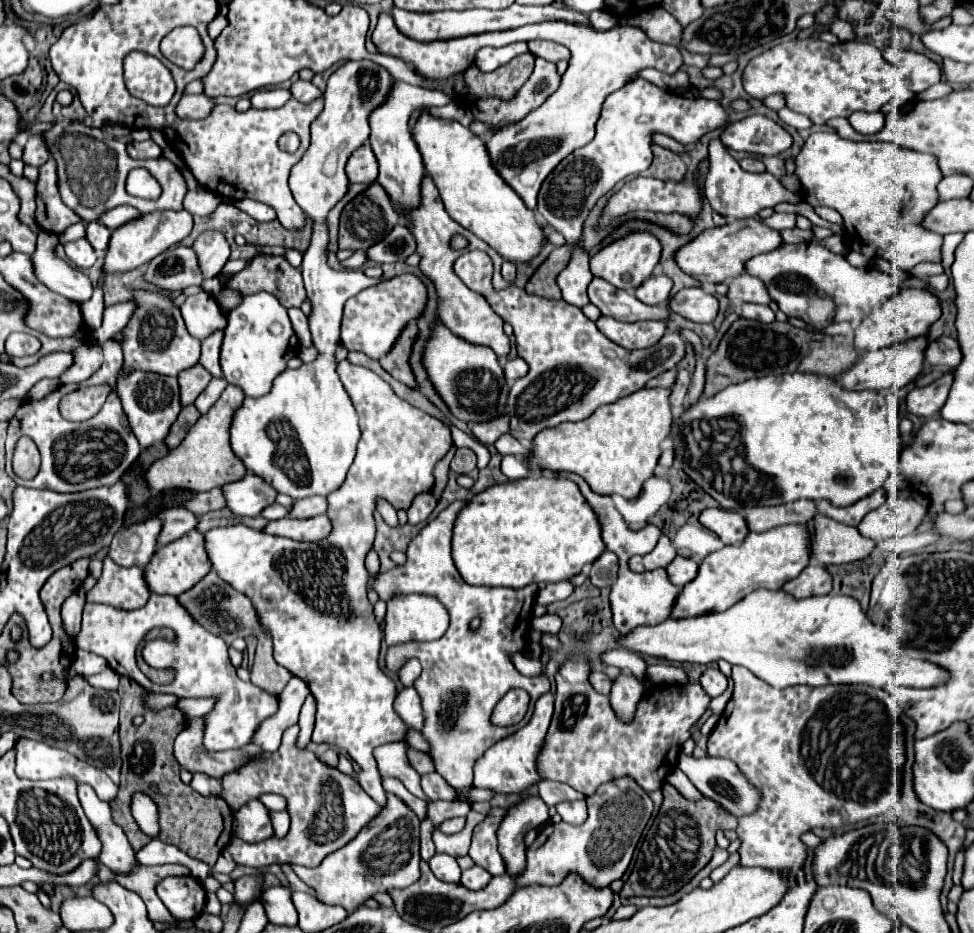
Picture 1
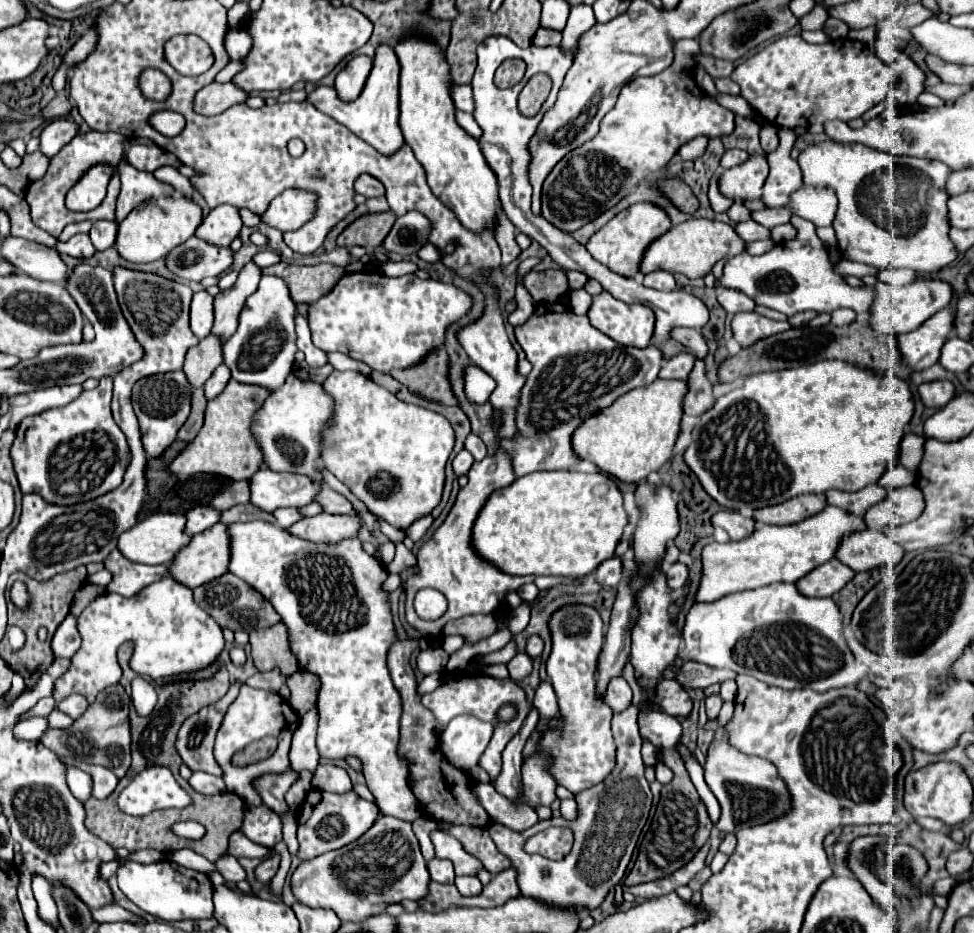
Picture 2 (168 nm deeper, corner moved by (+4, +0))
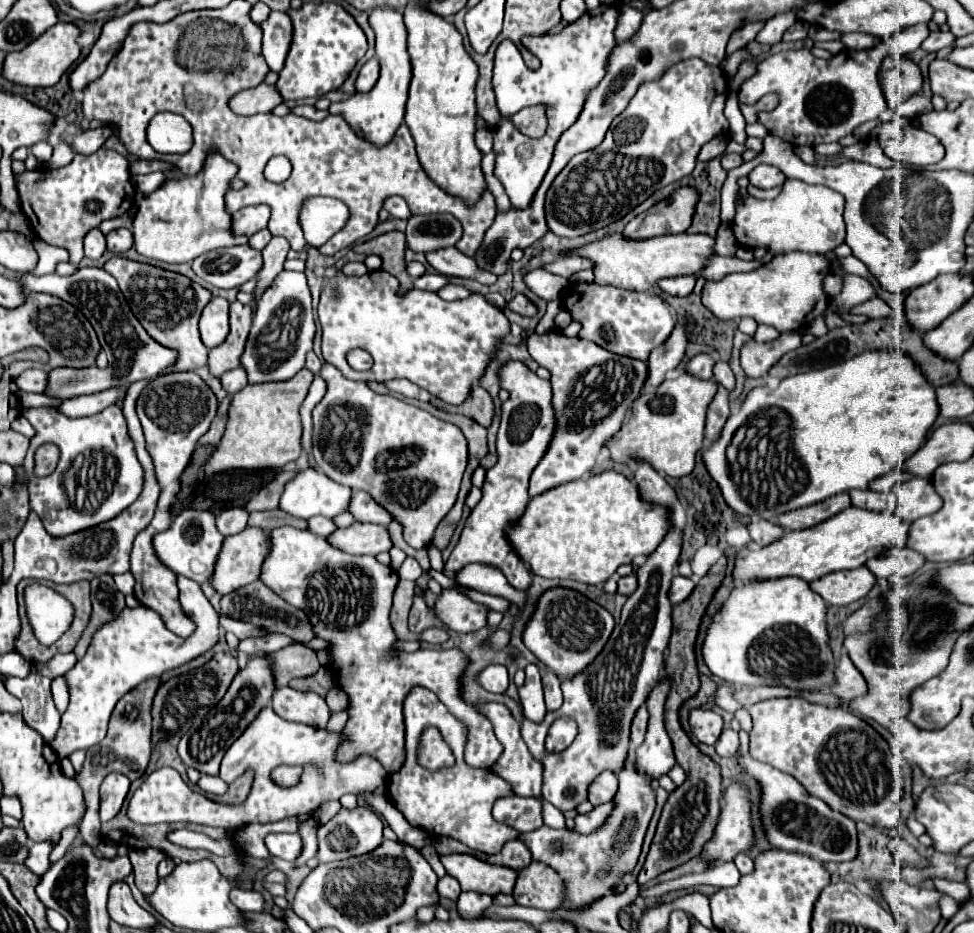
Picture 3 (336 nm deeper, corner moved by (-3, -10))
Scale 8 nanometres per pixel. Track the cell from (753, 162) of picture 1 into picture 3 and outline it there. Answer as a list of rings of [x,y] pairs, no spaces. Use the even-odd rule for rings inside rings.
[[[727,153],[727,155],[721,157],[721,165],[723,165],[725,171],[731,171],[731,169],[743,165],[743,157],[739,153]]]

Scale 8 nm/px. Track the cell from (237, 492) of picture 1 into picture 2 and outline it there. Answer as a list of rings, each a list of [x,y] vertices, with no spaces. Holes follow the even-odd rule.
[[[262,465],[262,469],[250,477],[252,503],[264,511],[276,511],[278,507],[304,507],[312,503],[322,489],[322,483],[300,473],[276,473]]]

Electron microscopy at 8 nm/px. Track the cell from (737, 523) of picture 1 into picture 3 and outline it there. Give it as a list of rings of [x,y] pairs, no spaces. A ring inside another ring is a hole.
[[[759,519],[759,521],[751,521],[751,523],[747,525],[747,531],[749,531],[753,543],[759,545],[759,547],[769,545],[771,541],[779,539],[779,535],[783,533],[783,529],[781,529],[779,525],[771,523],[771,521],[763,521],[763,519]]]

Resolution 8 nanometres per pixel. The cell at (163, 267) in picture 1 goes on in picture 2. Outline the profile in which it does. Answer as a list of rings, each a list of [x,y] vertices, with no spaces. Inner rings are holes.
[[[190,237],[186,243],[178,245],[166,257],[168,269],[188,281],[218,277],[230,269],[232,261],[234,261],[234,251],[230,247],[208,245],[198,237]]]

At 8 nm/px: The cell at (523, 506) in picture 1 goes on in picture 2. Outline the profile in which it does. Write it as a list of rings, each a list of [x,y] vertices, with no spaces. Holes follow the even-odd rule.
[[[536,471],[492,493],[476,519],[472,543],[486,561],[504,573],[576,579],[596,571],[602,561],[614,555],[626,525],[624,499],[610,475]]]

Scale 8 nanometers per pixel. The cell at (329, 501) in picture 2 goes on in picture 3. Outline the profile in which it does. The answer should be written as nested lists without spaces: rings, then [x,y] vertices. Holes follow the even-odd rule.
[[[353,491],[347,511],[361,523],[387,525],[391,521],[391,515],[387,515],[387,511],[383,511],[383,507],[379,507],[365,491]]]

